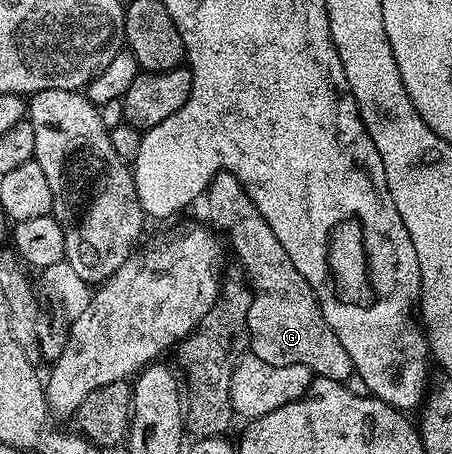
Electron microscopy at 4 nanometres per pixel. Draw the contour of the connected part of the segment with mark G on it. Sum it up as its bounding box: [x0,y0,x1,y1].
[202,171,354,383]

